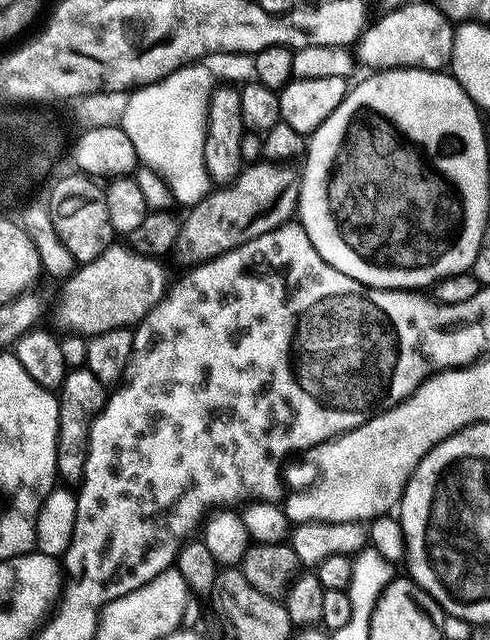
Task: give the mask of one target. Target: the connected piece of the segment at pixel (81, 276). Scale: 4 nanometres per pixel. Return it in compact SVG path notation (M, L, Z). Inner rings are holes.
M113 244L97 260L82 263L62 283L59 307L55 310L56 324L67 330L63 332L75 336L94 336L134 327L163 298L168 285L163 265L158 258L145 258L133 253L126 245Z

